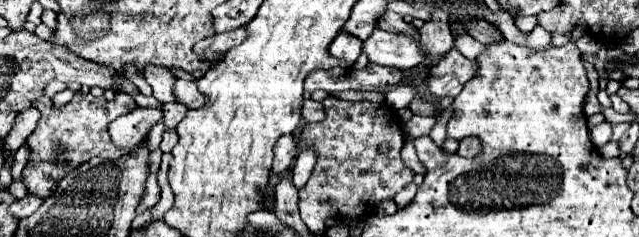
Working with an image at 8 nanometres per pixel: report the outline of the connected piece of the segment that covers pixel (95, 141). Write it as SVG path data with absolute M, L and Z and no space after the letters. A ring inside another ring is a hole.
M79 91L67 105L59 109L51 107L49 97L41 97L39 101L35 101L35 107L41 109L41 119L37 123L37 129L27 139L27 145L31 147L31 155L29 155L27 167L23 169L23 183L27 185L29 193L35 193L39 197L49 197L57 189L59 179L63 179L79 163L89 161L91 157L117 159L123 153L127 153L127 149L119 149L111 143L107 125L115 117L125 115L137 107L131 95L117 93L113 101L107 101L105 97L91 99L91 95L83 95ZM45 161L51 161L51 163L45 163Z

